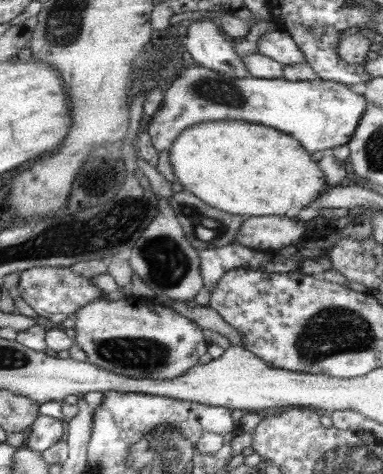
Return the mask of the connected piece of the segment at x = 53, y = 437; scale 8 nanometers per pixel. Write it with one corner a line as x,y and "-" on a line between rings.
38,415
30,427
32,430
25,447
32,448
36,452
48,450
62,441
64,436
64,421
50,416

